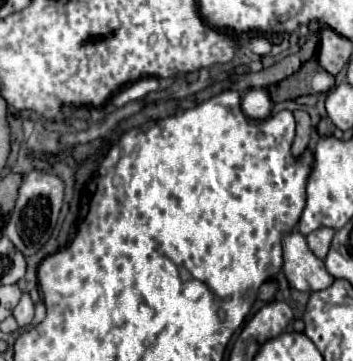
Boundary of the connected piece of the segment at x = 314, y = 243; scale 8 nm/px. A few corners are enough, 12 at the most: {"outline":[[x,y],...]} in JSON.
{"outline":[[334,229],[312,231],[308,247],[316,257],[328,255]]}

